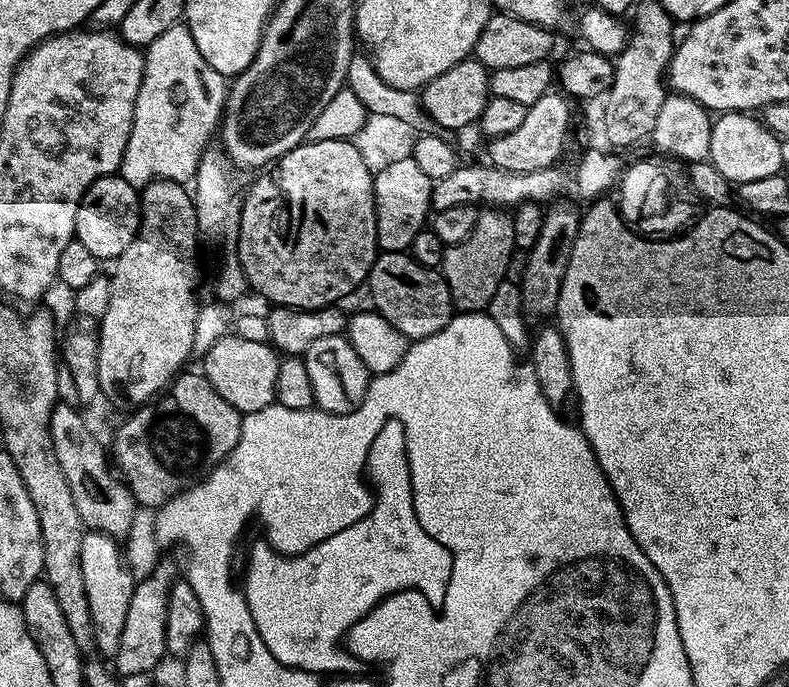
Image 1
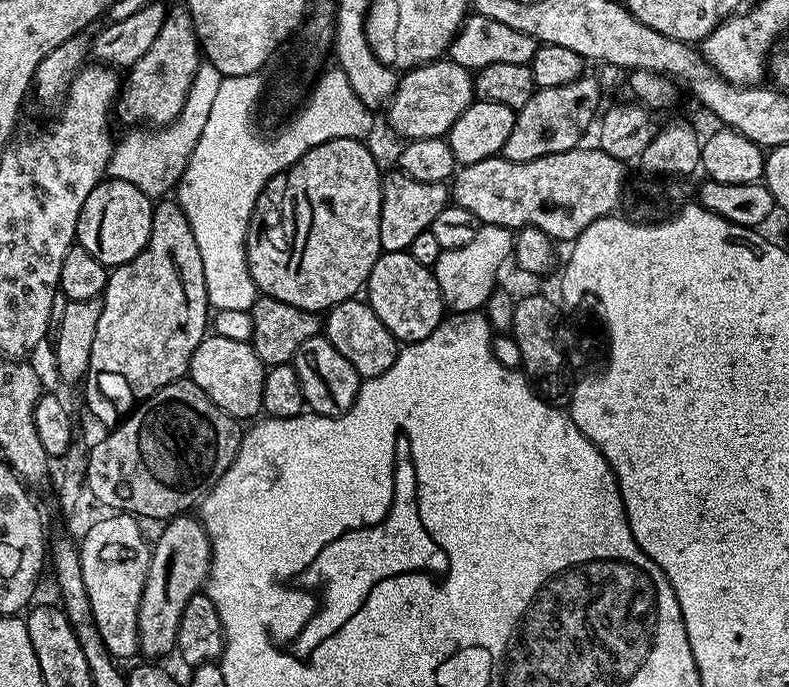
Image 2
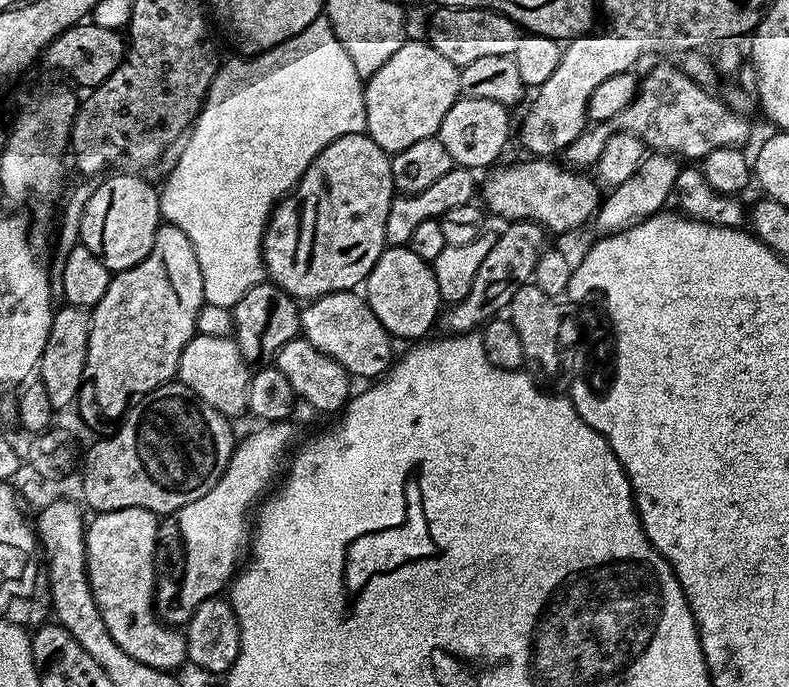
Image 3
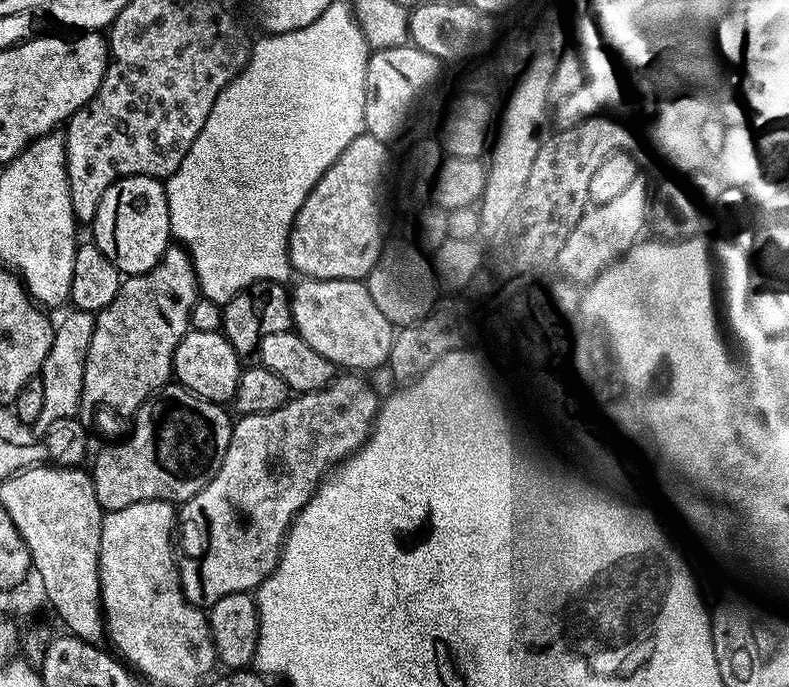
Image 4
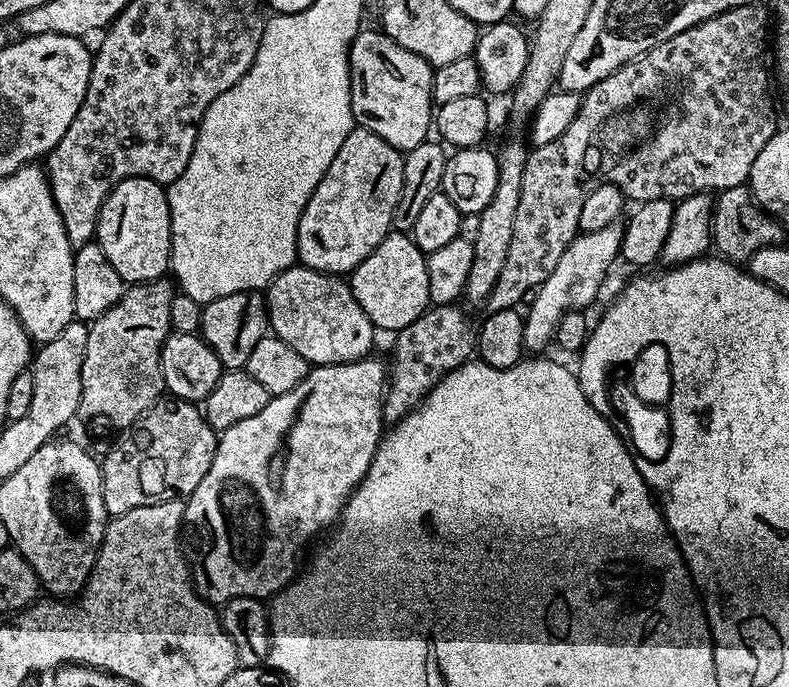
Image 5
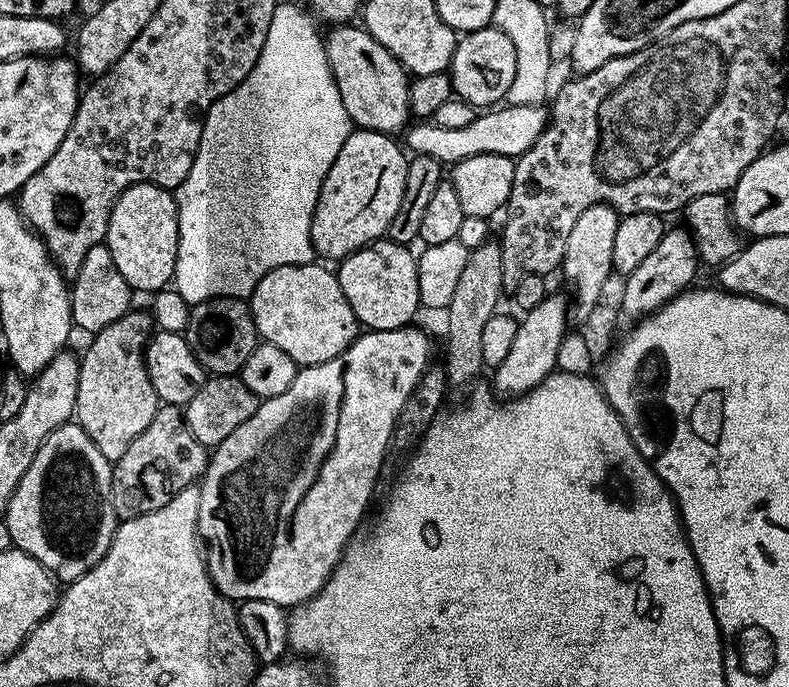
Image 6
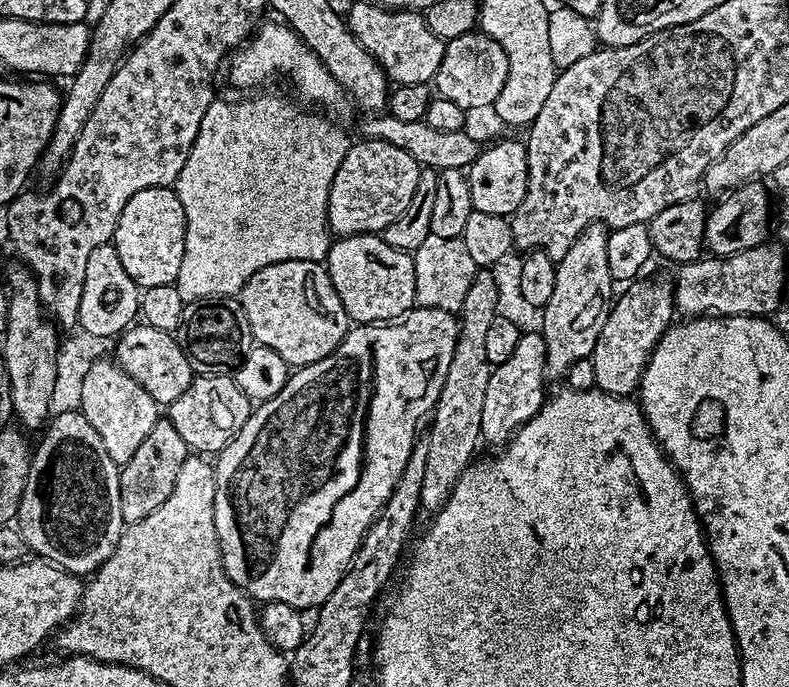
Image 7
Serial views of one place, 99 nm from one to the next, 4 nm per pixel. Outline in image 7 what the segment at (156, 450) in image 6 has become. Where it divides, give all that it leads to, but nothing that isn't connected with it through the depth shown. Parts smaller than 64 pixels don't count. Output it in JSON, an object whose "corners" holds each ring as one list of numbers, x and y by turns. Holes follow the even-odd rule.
{"corners":[[166,418,157,420,142,446,134,450,134,458,120,468,120,505,125,525,146,518,146,514,154,514,154,510,170,498,170,490,174,490,174,482,178,482,178,470,182,470,182,462,186,462,189,455,190,449,186,442,182,442,172,423]]}

